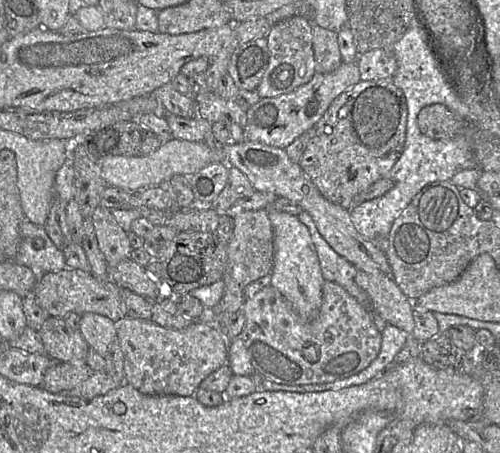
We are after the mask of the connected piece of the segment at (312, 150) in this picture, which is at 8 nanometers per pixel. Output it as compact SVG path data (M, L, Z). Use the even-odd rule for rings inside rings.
M361 80L350 89L341 93L331 102L330 106L327 108L325 113L322 115L322 117L314 127L314 135L309 140L298 164L325 199L342 208L350 209L352 208L352 200L358 194L365 191L376 181L388 177L389 171L392 169L392 167L395 165L400 155L402 154L406 139L406 124L406 99L403 92L393 84L392 80Z

